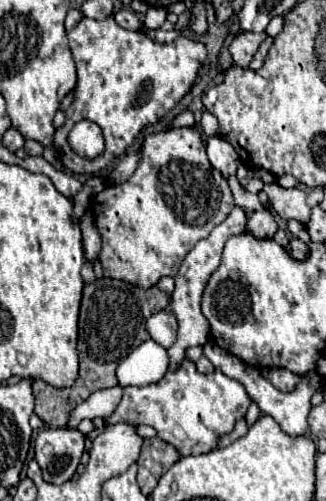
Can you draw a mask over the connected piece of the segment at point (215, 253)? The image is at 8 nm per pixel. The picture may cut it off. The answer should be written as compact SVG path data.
M235 206L231 210L231 214L227 216L227 220L221 222L219 226L215 226L213 232L207 238L203 238L201 242L197 242L197 246L185 256L185 260L179 268L179 274L175 276L175 290L171 294L171 308L173 308L173 314L179 322L179 330L177 330L177 342L167 350L167 354L169 354L169 372L173 372L181 366L187 346L201 346L203 342L207 342L209 322L201 312L201 294L207 286L209 276L217 270L217 266L221 262L221 252L223 252L223 246L225 246L227 238L237 236L241 232L245 232L245 212Z

